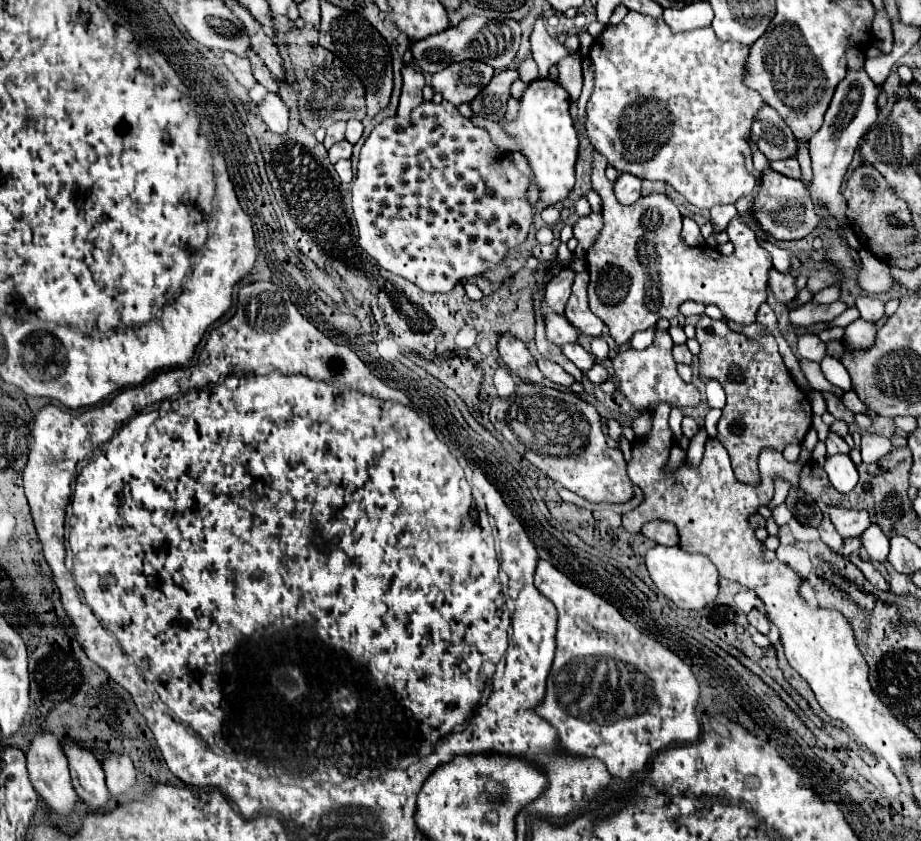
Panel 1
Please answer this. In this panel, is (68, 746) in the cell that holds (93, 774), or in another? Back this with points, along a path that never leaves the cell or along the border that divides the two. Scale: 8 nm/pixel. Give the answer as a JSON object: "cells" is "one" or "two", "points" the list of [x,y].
{"cells":"one","points":[[84,757]]}

